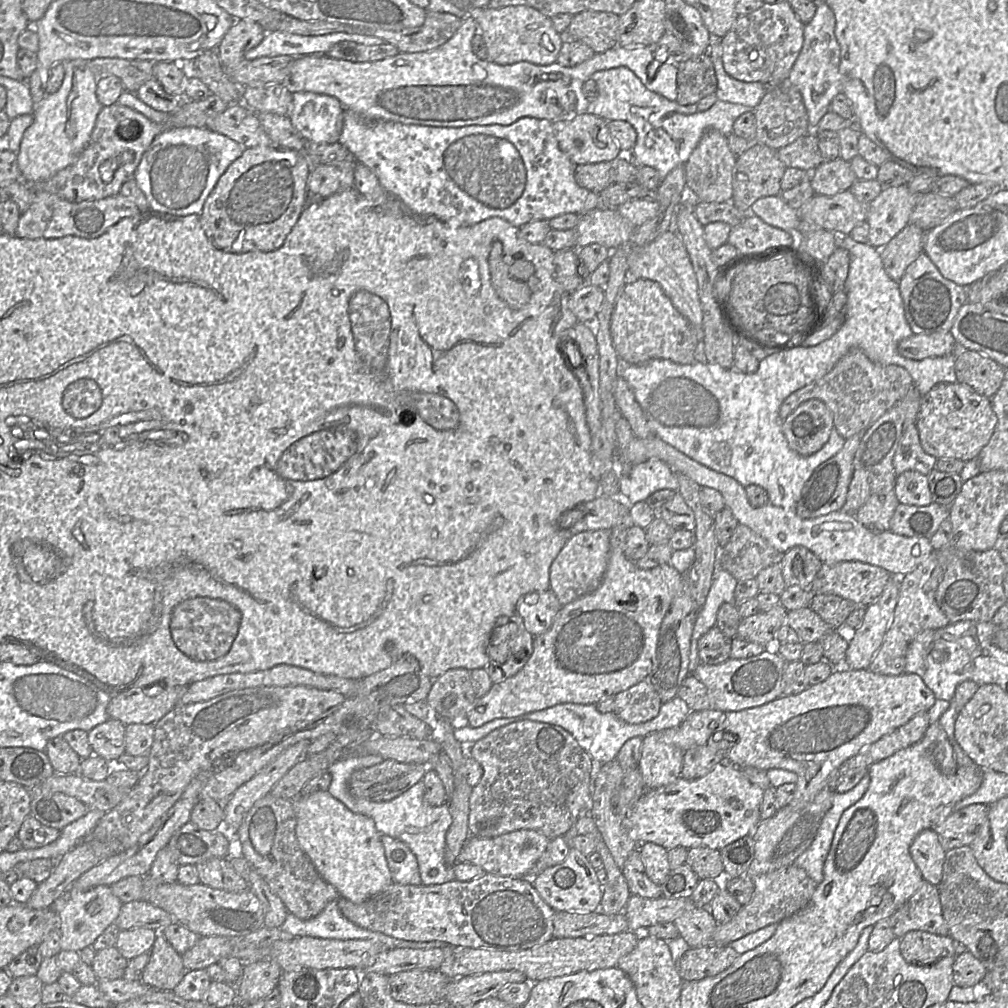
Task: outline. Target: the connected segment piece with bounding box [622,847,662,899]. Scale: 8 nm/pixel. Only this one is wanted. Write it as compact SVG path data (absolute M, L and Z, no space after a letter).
M638 847L629 854L622 873L632 895L650 899L662 897L661 887L653 883L645 873Z

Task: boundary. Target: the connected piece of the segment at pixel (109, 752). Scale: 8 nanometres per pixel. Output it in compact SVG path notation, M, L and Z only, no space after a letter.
M108 719L88 731L93 755L98 755L113 765L125 753L125 726L119 720Z

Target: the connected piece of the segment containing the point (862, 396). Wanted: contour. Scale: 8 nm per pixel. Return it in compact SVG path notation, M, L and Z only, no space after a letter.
M852 349L826 375L788 396L779 408L779 416L784 420L803 402L818 399L832 412L837 432L848 439L864 433L901 400L912 386L913 379L904 368L873 363L861 350Z

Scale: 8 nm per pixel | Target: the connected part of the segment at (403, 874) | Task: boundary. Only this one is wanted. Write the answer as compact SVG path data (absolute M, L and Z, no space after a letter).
M381 835L385 858L393 883L399 885L422 884L416 856L408 846L388 835Z

